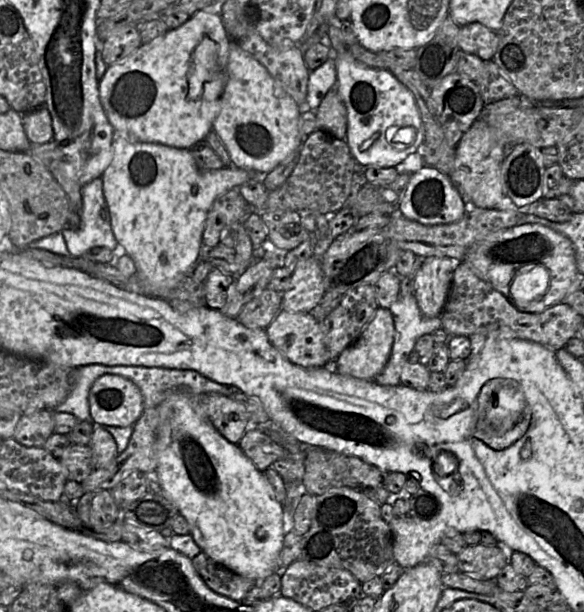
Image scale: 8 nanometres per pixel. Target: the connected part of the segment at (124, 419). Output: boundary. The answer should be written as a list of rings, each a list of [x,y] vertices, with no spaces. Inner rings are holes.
[[[104,374],[91,386],[89,408],[95,425],[127,427],[140,418],[144,402],[133,381],[116,374]]]

